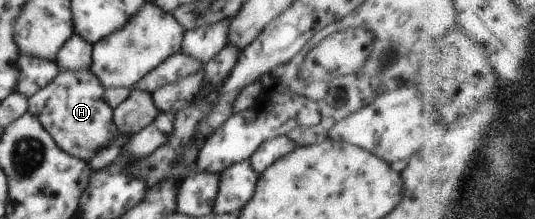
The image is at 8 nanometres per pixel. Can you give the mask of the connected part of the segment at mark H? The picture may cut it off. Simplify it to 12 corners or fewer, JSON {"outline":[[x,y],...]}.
{"outline":[[89,69],[59,72],[27,99],[78,160],[114,138],[113,109]]}

